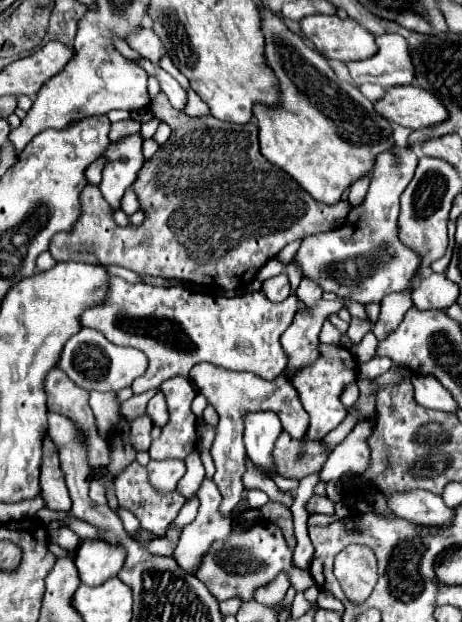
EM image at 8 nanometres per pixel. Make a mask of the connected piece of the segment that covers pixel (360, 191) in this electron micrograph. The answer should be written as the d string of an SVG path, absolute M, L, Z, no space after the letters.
M365 175L363 179L357 179L353 185L351 185L351 193L349 193L349 203L351 205L359 205L367 193L367 187L369 187L369 175Z

